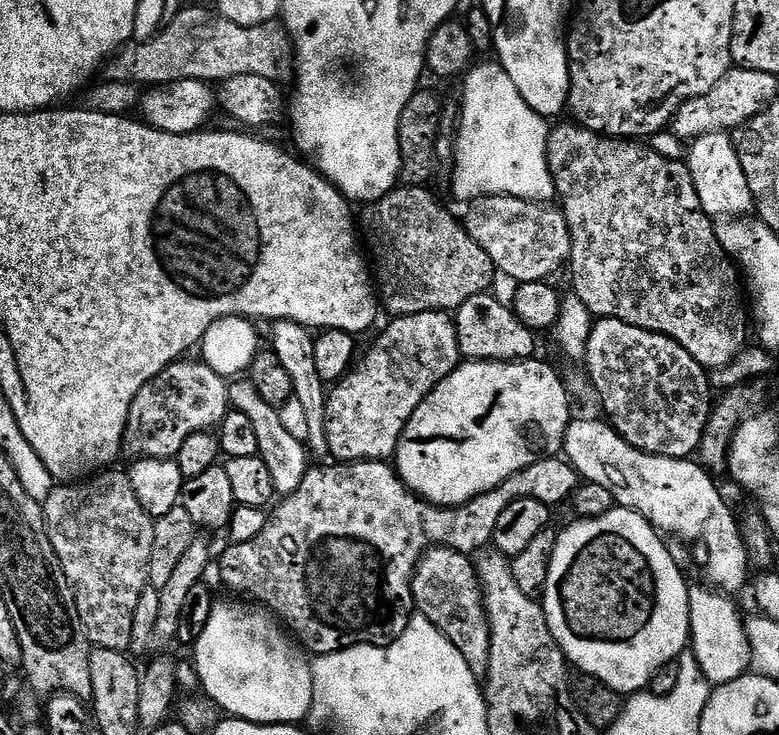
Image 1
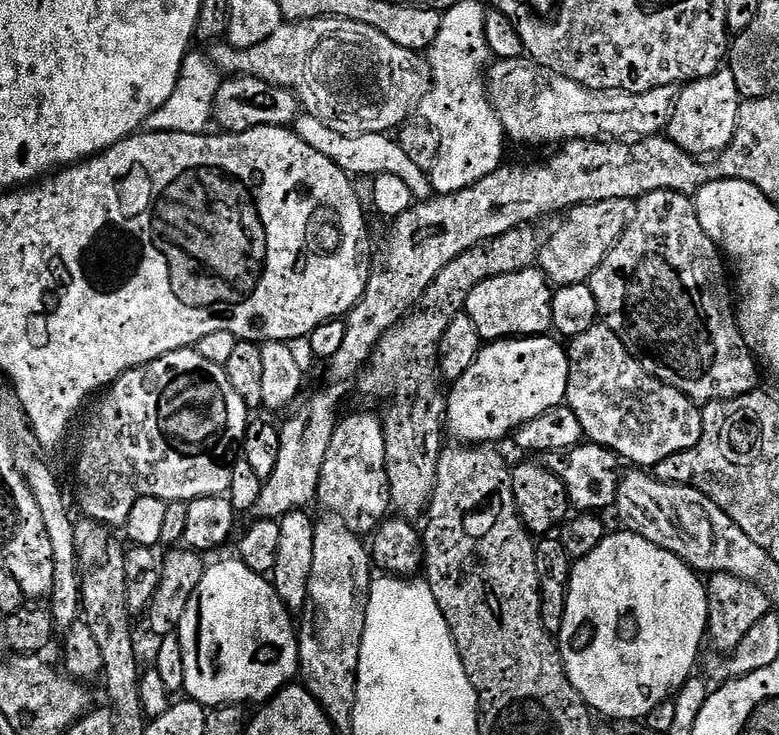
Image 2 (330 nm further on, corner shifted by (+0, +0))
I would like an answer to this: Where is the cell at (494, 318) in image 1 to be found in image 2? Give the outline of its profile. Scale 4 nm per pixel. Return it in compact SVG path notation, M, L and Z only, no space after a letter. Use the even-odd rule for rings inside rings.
M533 266L526 270L518 270L514 274L502 274L494 278L486 278L486 282L478 282L474 290L470 290L470 298L466 298L464 312L474 322L481 341L495 342L511 340L526 336L542 336L553 331L552 327L552 294L554 288L547 276L539 267Z

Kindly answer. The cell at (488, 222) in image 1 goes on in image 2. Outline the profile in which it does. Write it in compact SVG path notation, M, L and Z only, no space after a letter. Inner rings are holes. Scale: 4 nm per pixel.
M607 200L593 204L579 204L563 217L560 229L543 241L538 267L553 285L588 284L594 270L610 254L610 250L624 237L629 222L636 213L631 200Z

